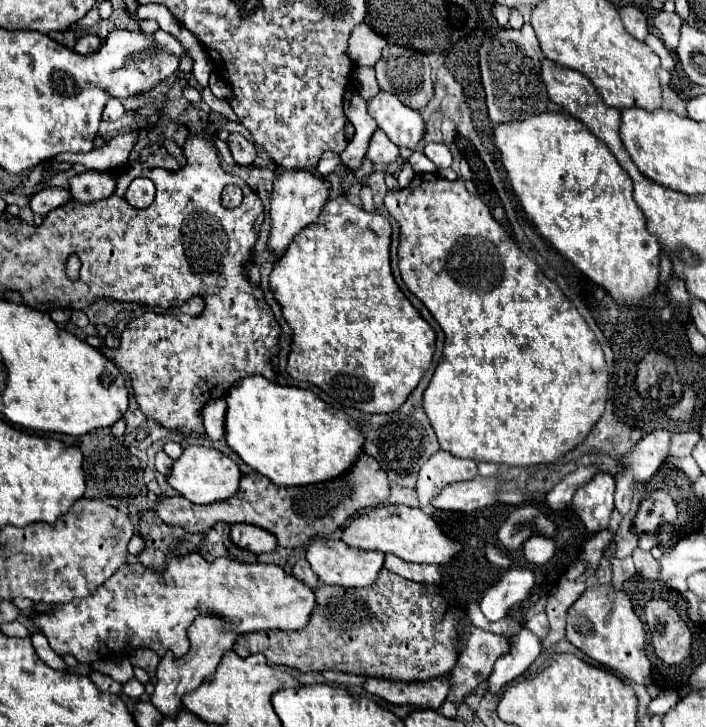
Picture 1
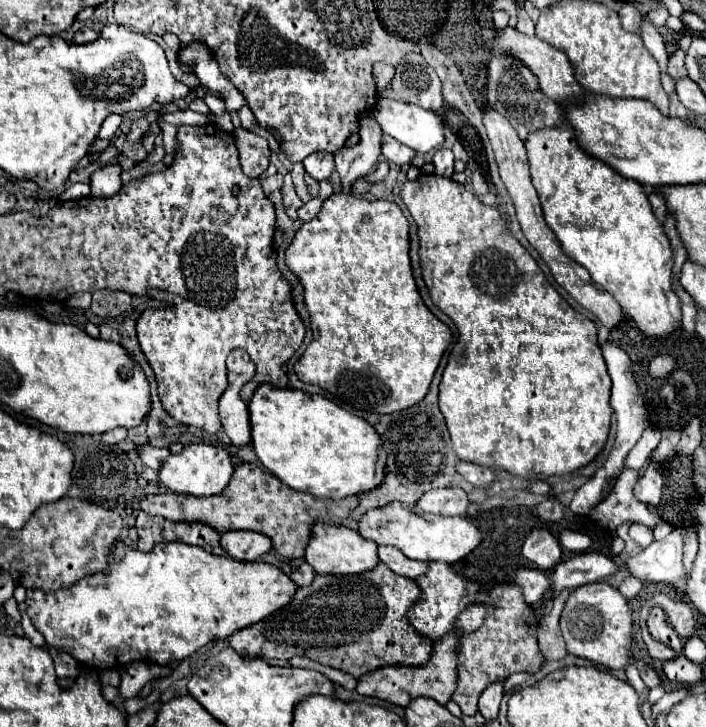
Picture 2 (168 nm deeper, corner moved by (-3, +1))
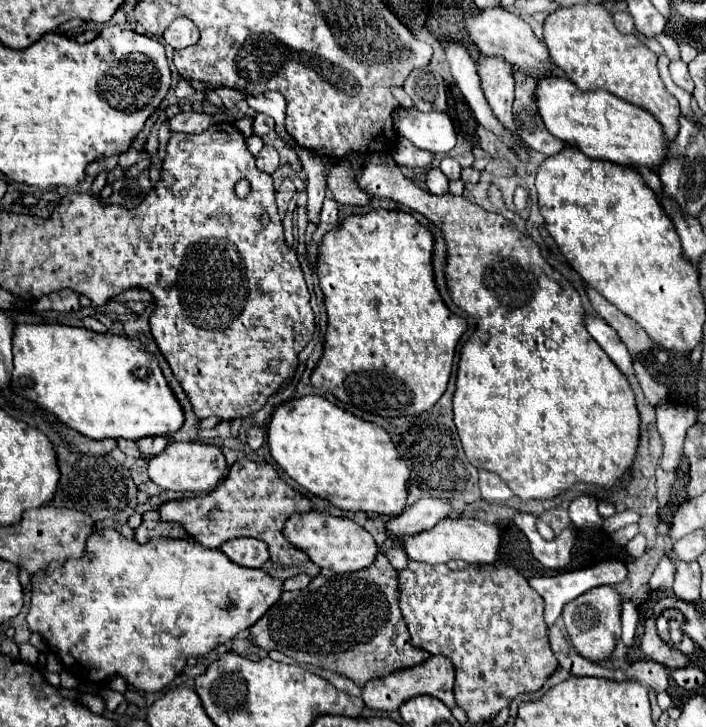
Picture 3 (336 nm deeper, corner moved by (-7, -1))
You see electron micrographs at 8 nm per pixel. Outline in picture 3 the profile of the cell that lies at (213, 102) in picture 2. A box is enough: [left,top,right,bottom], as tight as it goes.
[254,115,274,135]

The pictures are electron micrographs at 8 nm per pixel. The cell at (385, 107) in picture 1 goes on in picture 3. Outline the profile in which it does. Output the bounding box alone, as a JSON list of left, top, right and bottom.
[394,109,456,155]

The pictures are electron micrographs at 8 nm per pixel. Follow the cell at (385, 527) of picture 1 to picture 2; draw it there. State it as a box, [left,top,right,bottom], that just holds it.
[358,501,482,563]

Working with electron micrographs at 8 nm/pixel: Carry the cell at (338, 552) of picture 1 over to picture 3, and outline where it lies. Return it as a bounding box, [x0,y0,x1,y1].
[284,511,378,573]

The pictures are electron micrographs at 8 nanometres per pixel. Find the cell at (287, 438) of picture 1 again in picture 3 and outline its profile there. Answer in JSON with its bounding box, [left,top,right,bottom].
[268,395,408,515]

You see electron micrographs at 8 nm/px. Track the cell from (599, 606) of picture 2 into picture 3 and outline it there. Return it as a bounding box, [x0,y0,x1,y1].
[562,585,622,661]

